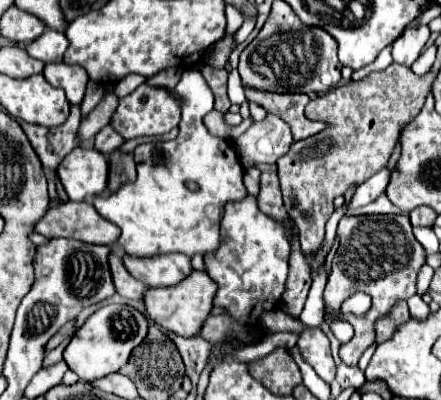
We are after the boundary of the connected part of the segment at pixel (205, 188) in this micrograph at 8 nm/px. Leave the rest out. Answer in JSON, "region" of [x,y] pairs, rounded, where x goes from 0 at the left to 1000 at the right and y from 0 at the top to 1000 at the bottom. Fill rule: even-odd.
{"region":[[[422,175],[399,210],[399,220],[385,225],[395,245],[404,245],[413,270],[413,300],[408,300],[408,335],[395,350],[381,355],[336,355],[317,360],[304,375],[308,425],[313,440],[304,455],[281,460],[268,480],[254,490],[213,490],[209,510],[222,525],[222,535],[263,565],[272,565],[277,585],[268,595],[268,610],[290,640],[308,645],[345,645],[363,635],[390,635],[413,630],[422,640],[440,635],[481,635],[494,625],[499,610],[499,550],[508,535],[508,515],[531,500],[549,500],[562,490],[562,475],[553,465],[553,420],[544,415],[535,370],[526,350],[508,350],[494,340],[481,340],[472,320],[463,315],[463,290],[485,275],[485,235],[458,185],[449,175]],[[426,460],[449,460],[449,475],[426,470]]]}

